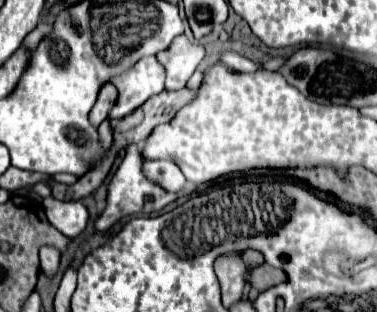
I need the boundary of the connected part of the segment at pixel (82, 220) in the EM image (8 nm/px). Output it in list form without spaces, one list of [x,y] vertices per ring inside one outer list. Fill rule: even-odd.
[[[52,196],[44,198],[44,210],[46,218],[68,238],[76,238],[82,234],[88,226],[88,210],[82,206],[82,202],[60,202]]]

